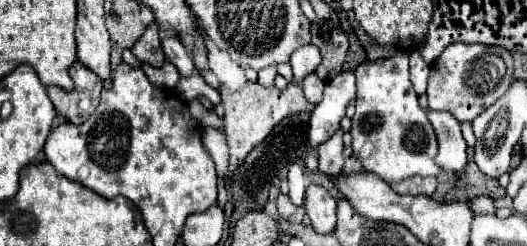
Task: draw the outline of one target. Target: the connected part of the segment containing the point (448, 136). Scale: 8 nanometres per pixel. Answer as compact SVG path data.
M419 97L419 105L425 109L437 141L439 141L439 153L437 153L437 165L443 173L459 175L465 171L467 165L467 143L461 135L459 121L449 111L433 111L427 105L427 97Z

